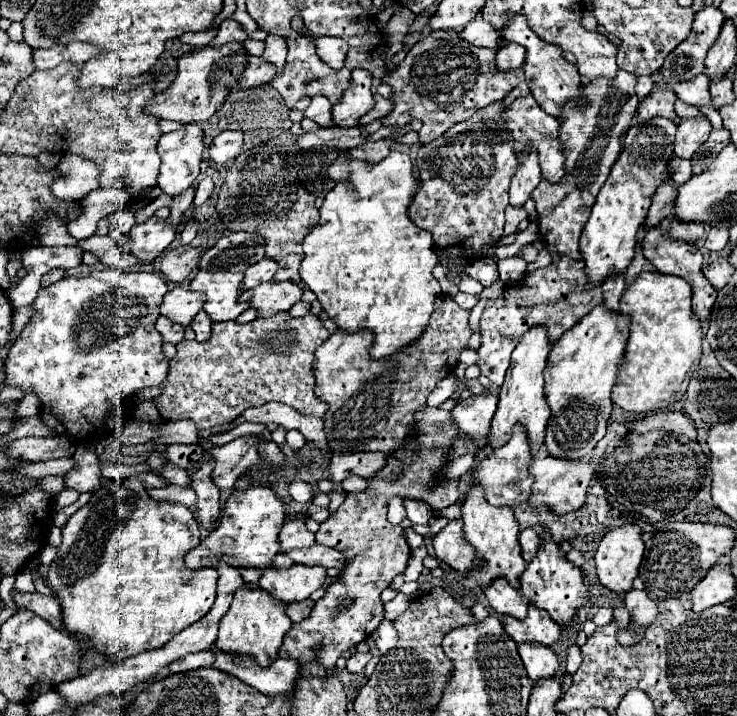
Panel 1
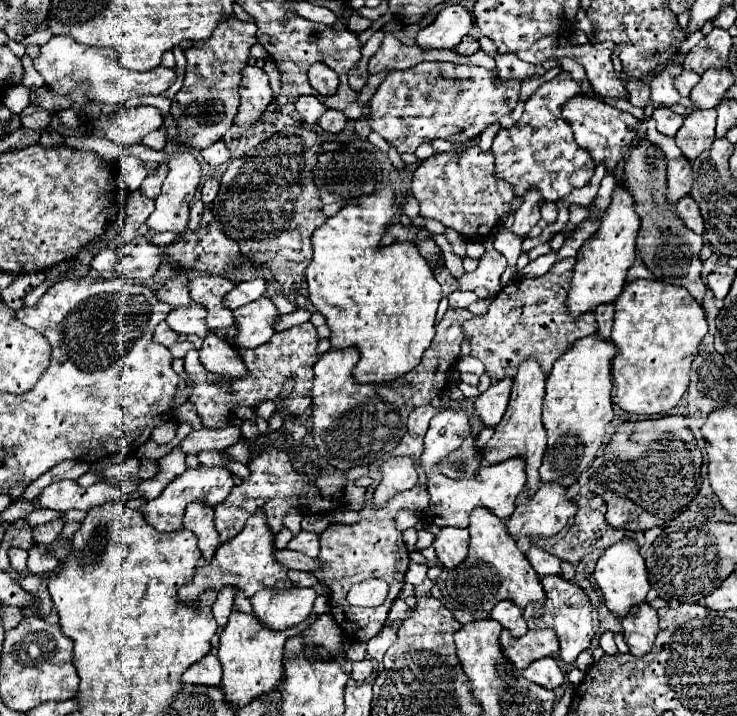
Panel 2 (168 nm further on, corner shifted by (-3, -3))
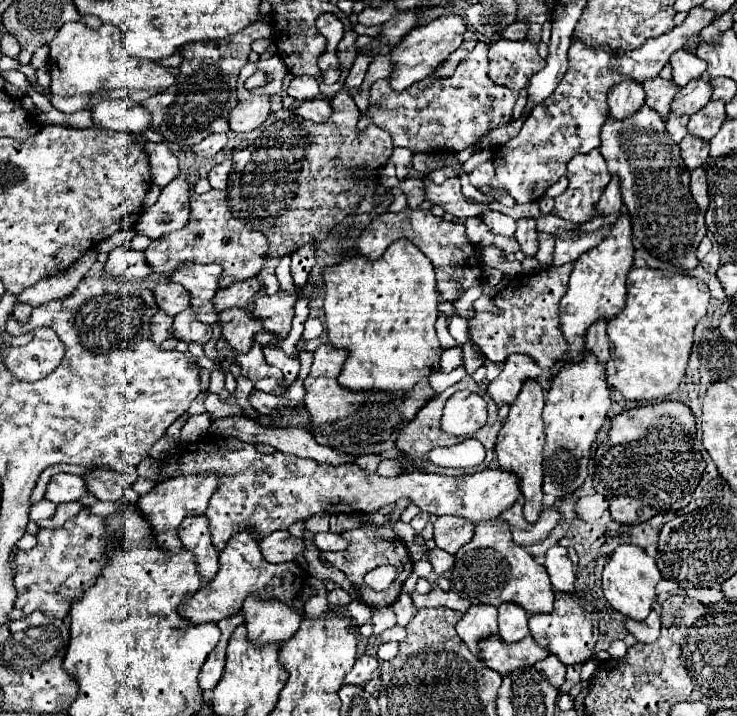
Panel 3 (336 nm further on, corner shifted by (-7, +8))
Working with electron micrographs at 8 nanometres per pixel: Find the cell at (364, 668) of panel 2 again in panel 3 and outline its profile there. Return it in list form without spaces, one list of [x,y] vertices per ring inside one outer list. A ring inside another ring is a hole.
[[[360,656],[358,660],[356,660],[356,664],[354,664],[354,668],[346,674],[346,678],[344,678],[344,684],[358,684],[358,686],[364,686],[370,678],[372,678],[372,674],[374,674],[374,670],[378,670],[378,660],[374,658],[374,656]]]

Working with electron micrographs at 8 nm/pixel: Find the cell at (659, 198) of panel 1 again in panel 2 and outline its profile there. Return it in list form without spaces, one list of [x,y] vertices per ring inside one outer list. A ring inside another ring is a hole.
[[[682,155],[668,161],[668,203],[676,205],[682,195],[688,195],[692,187],[692,165]]]

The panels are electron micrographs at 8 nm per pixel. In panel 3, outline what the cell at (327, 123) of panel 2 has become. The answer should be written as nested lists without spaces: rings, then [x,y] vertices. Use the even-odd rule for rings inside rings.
[[[314,98],[314,100],[302,102],[294,112],[296,112],[298,116],[306,118],[306,120],[312,120],[312,122],[326,122],[326,120],[330,120],[330,116],[332,116],[332,106],[330,106],[330,102],[326,102],[326,100]]]

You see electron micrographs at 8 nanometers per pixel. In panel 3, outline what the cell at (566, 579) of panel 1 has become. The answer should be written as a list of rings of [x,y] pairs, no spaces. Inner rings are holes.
[[[556,592],[554,610],[550,614],[530,614],[530,632],[534,638],[538,638],[538,644],[546,646],[552,654],[556,654],[564,664],[576,664],[584,662],[594,654],[594,644],[600,636],[598,626],[594,624],[596,612],[588,612],[582,608],[582,600],[576,598],[576,594],[568,592]]]

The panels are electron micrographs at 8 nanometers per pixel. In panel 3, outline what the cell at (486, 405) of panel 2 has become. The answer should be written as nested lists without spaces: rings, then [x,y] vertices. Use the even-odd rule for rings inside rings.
[[[524,354],[508,356],[504,370],[496,380],[488,384],[488,396],[500,406],[500,404],[512,404],[524,384],[524,380],[538,380],[542,370]]]

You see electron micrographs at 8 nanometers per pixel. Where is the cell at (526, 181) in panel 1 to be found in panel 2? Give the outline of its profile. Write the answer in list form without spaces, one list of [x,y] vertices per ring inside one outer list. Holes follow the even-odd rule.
[[[536,189],[528,191],[524,195],[524,203],[520,209],[514,211],[514,225],[510,227],[510,231],[518,237],[526,237],[530,233],[530,229],[540,221],[540,209],[538,209],[538,201],[540,201],[540,193]]]

